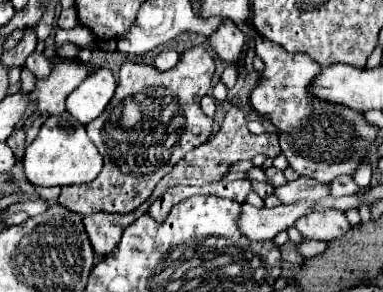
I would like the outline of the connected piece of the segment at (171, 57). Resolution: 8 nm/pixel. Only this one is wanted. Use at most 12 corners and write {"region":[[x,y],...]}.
{"region":[[161,51],[155,57],[155,65],[159,71],[169,71],[177,65],[179,53]]}

